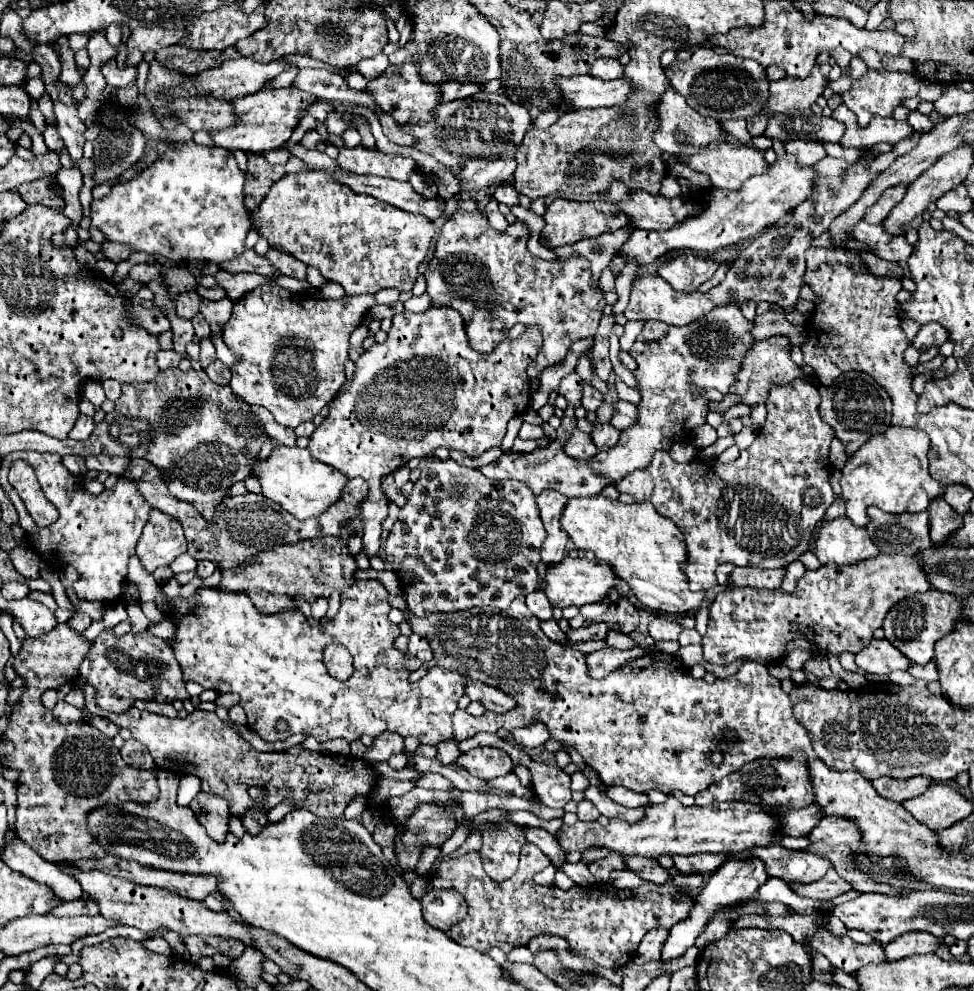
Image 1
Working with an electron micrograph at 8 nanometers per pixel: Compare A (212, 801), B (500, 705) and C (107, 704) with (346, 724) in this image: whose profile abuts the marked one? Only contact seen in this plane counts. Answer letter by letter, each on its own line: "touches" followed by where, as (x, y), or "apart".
A: apart
B: touches (463, 687)
C: touches (176, 661)

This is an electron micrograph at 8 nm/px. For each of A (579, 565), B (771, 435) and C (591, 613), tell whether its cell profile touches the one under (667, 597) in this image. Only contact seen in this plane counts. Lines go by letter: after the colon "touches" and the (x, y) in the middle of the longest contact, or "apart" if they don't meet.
A: touches (609, 566)
B: touches (684, 543)
C: apart

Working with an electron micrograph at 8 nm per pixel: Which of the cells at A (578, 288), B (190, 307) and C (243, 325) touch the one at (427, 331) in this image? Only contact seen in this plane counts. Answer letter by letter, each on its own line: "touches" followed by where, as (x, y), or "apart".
A: touches (465, 329)
B: apart
C: touches (332, 398)

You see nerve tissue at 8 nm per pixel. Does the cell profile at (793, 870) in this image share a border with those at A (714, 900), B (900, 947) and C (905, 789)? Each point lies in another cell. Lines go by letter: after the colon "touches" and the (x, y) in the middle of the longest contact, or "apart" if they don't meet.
A: touches (763, 864)
B: apart
C: apart

